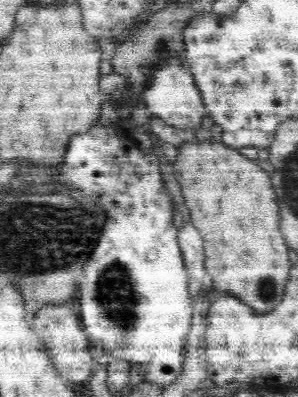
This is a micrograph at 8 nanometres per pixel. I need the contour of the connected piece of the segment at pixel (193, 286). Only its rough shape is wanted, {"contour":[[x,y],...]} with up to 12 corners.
{"contour":[[192,222],[178,226],[178,246],[190,274],[189,289],[199,298],[204,278],[202,240]]}

